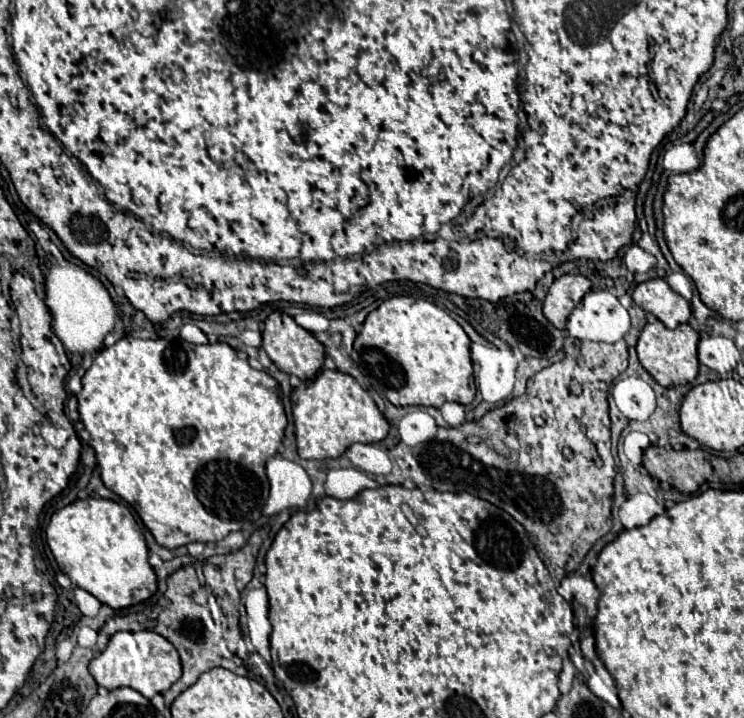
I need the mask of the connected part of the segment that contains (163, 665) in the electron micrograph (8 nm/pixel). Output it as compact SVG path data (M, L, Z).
M118 631L110 637L106 649L90 661L90 673L104 689L130 687L146 699L152 699L156 693L166 691L180 679L182 667L176 647L172 647L172 643L168 643L162 635L156 635L154 631Z

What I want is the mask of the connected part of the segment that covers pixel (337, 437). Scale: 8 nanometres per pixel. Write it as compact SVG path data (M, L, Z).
M322 369L314 379L292 391L298 455L302 459L334 459L352 443L378 443L388 435L388 421L358 381L340 371Z

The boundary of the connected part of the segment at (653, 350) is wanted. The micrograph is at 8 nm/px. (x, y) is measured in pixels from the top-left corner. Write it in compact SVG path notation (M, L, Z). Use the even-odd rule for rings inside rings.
M658 319L650 321L638 337L638 359L642 363L642 367L664 387L672 387L672 385L684 385L684 383L692 383L698 375L698 355L696 355L696 345L698 345L698 333L688 325L680 325L676 329L668 329L664 327Z

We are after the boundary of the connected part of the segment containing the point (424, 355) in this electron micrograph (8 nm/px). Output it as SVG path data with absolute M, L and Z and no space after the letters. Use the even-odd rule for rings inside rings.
M398 295L374 309L354 341L352 359L370 385L396 407L442 407L446 401L468 405L476 395L468 335L446 311L424 299Z

